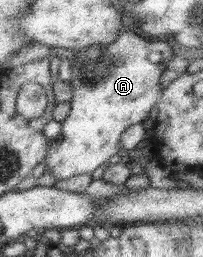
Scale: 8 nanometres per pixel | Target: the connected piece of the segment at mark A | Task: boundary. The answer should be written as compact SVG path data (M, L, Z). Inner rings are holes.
M130 30L122 31L114 42L106 48L86 48L78 53L77 62L71 62L72 88L71 112L61 123L62 138L49 139L46 161L47 169L58 179L68 179L78 174L90 174L101 164L104 164L114 154L127 155L126 150L121 147L122 134L133 125L143 123L152 106L157 103L161 94L160 77L166 71L168 63L174 58L174 52L167 41L147 40Z

